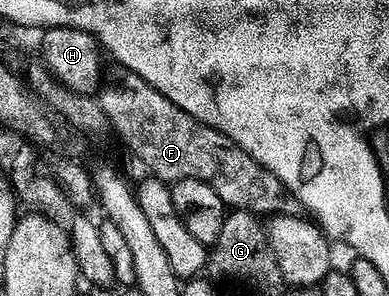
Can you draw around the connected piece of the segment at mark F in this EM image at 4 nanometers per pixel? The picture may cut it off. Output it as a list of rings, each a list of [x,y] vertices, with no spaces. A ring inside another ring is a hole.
[[[125,69],[119,70],[119,72],[111,87],[103,86],[97,92],[98,104],[104,109],[113,134],[118,134],[130,146],[131,153],[156,178],[167,179],[167,184],[170,185],[177,183],[179,179],[195,179],[210,183],[212,189],[216,189],[220,201],[226,204],[227,208],[238,213],[253,213],[259,217],[269,217],[287,210],[286,186],[271,171],[264,169],[250,154],[237,147],[224,133],[212,129],[207,123],[196,122],[191,115],[184,113],[172,101],[168,101],[168,97],[164,97],[164,93],[152,89],[152,85],[148,85],[148,81],[136,77],[136,73]]]

